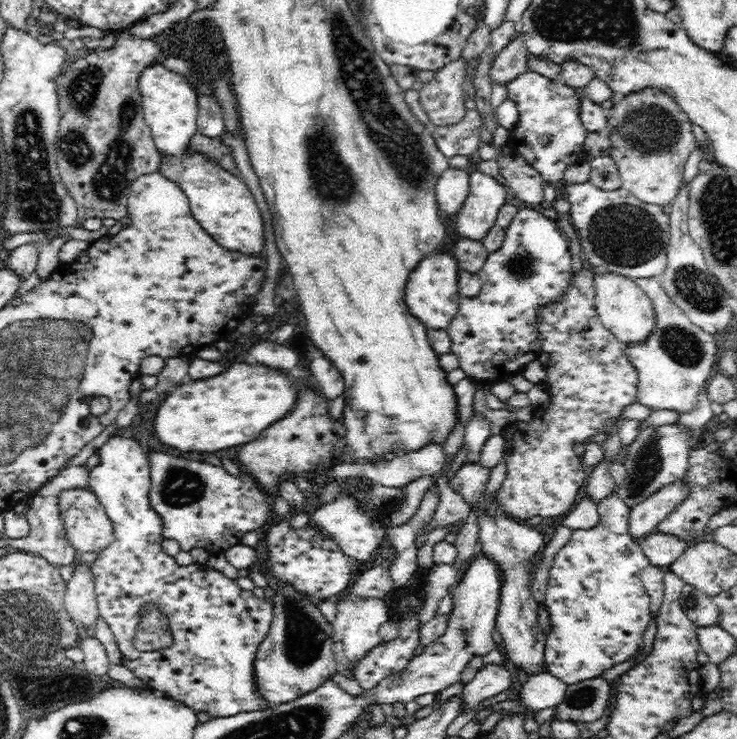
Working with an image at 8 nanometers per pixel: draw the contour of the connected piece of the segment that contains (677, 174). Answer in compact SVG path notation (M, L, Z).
M642 88L638 92L632 92L632 94L625 95L621 98L617 98L614 106L608 110L607 118L607 129L606 132L609 132L609 138L612 143L612 148L610 148L609 156L614 159L617 169L619 170L619 175L621 178L621 187L623 189L629 190L638 200L648 204L656 204L658 206L666 206L670 204L674 197L677 195L678 189L684 184L684 165L690 153L697 147L696 145L696 136L693 136L692 132L692 122L689 120L689 116L682 110L682 107L664 91L657 88Z

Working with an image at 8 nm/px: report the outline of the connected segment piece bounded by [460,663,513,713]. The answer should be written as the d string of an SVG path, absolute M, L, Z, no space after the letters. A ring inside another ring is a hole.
M502 663L483 665L475 674L475 677L464 685L462 692L464 700L462 700L462 706L460 706L460 713L463 710L476 708L484 699L510 689L512 679L512 674Z

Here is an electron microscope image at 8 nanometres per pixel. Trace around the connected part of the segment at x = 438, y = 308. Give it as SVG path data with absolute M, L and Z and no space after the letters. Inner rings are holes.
M434 252L424 257L414 268L406 283L404 302L412 316L427 329L446 330L456 316L459 305L458 268L456 257L450 253Z

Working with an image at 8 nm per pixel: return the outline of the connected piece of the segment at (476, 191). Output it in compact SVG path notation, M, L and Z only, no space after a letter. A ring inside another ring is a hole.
M480 169L470 176L468 196L454 222L461 237L481 242L495 225L500 207L506 203L506 188Z

